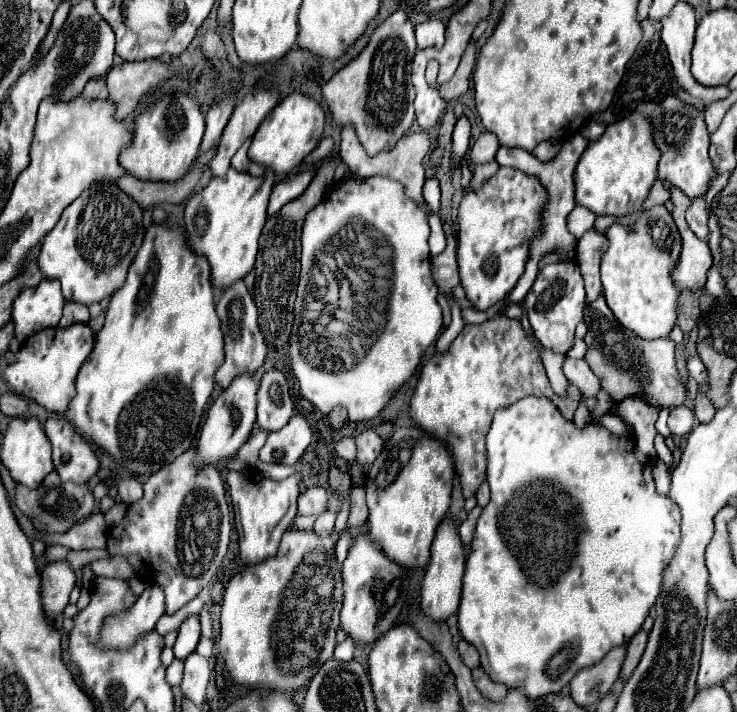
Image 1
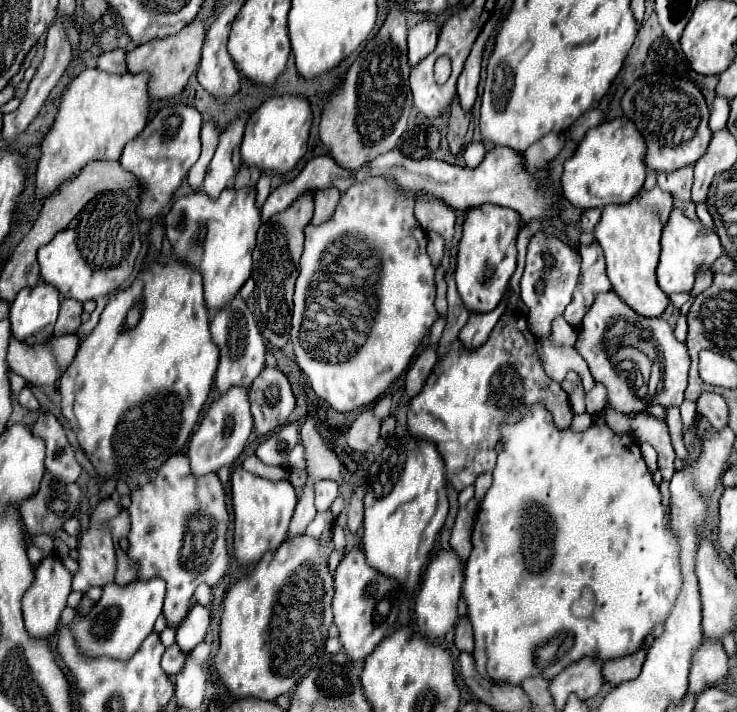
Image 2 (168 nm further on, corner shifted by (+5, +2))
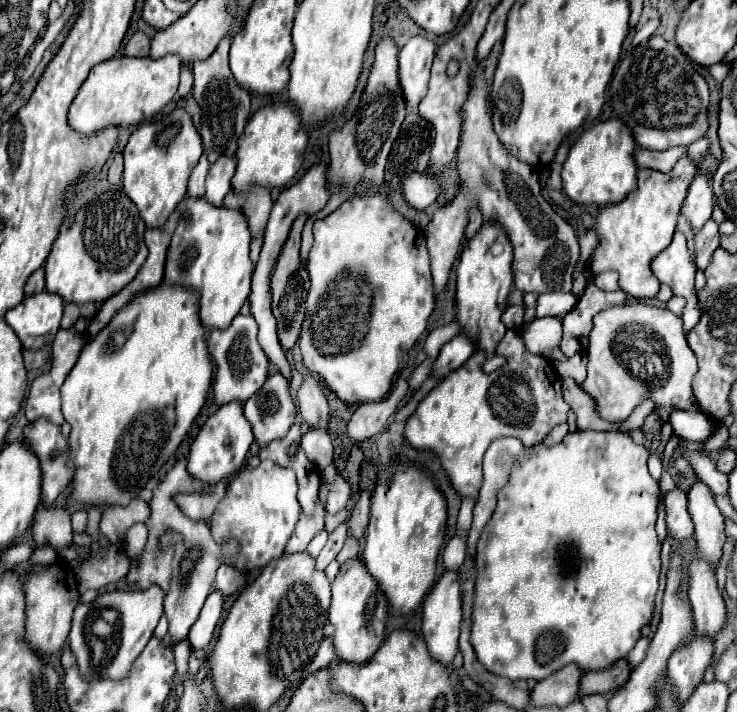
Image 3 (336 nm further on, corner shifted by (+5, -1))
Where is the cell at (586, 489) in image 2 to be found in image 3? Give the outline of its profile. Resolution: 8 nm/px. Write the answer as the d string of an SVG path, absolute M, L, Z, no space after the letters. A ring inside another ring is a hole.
M574 431L568 433L560 443L546 447L534 445L528 449L528 459L512 467L510 479L498 493L498 505L494 515L484 527L478 541L476 555L476 593L472 607L472 635L470 643L476 649L478 661L494 675L516 679L544 679L568 663L578 665L582 671L600 671L624 659L634 643L640 639L640 629L652 621L654 597L660 581L660 543L654 531L656 509L658 509L658 481L648 473L646 461L650 451L644 445L632 441L628 433L622 431Z

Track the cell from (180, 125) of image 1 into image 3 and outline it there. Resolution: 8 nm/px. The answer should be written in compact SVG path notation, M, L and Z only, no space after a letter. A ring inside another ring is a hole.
M176 109L160 121L138 125L124 151L124 191L136 203L146 227L160 227L186 195L186 183L202 155L200 133L190 115Z

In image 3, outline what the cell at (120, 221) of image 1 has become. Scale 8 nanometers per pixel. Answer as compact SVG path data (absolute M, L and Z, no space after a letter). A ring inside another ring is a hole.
M112 189L108 193L102 193L94 201L90 201L86 207L76 211L74 221L62 225L60 235L56 237L52 251L46 259L46 291L58 293L64 301L72 301L78 305L84 305L88 301L106 301L108 297L116 295L124 285L128 285L136 273L140 271L144 257L148 255L148 249L144 245L144 221L138 215L136 205L128 199L128 195L122 189Z

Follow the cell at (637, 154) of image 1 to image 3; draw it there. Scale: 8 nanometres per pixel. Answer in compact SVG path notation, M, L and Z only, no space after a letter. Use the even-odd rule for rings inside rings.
M620 119L600 121L584 129L562 165L562 189L564 193L580 205L610 205L620 203L630 191L636 189L638 167L632 157L636 141L632 131Z

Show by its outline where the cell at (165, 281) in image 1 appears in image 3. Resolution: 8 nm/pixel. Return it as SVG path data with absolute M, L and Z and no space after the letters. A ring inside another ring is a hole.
M160 283L156 289L140 293L82 349L62 385L62 415L72 427L68 465L74 471L70 481L74 501L94 507L128 505L186 437L206 401L214 373L196 305L196 291Z

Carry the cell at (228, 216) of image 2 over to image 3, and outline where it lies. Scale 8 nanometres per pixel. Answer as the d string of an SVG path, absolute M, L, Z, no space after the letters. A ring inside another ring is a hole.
M186 197L180 203L182 219L172 235L172 245L168 249L168 263L166 263L166 275L164 281L168 285L180 285L186 289L194 289L200 295L200 321L208 329L226 329L232 319L240 313L242 305L246 303L250 295L250 277L254 273L254 265L248 257L250 253L250 229L248 229L248 219L244 213L236 209L226 209L226 207L214 207L206 199L192 199Z

